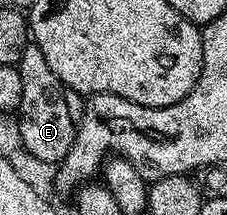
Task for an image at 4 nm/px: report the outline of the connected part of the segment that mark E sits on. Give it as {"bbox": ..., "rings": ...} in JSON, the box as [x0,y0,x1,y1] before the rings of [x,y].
{"bbox":[16,44,84,166],"rings":[[[27,44],[17,64],[20,79],[24,79],[24,96],[20,99],[16,118],[24,147],[44,163],[57,166],[72,151],[72,143],[78,134],[78,122],[84,108],[83,94],[68,87],[52,67],[38,46]]]}

